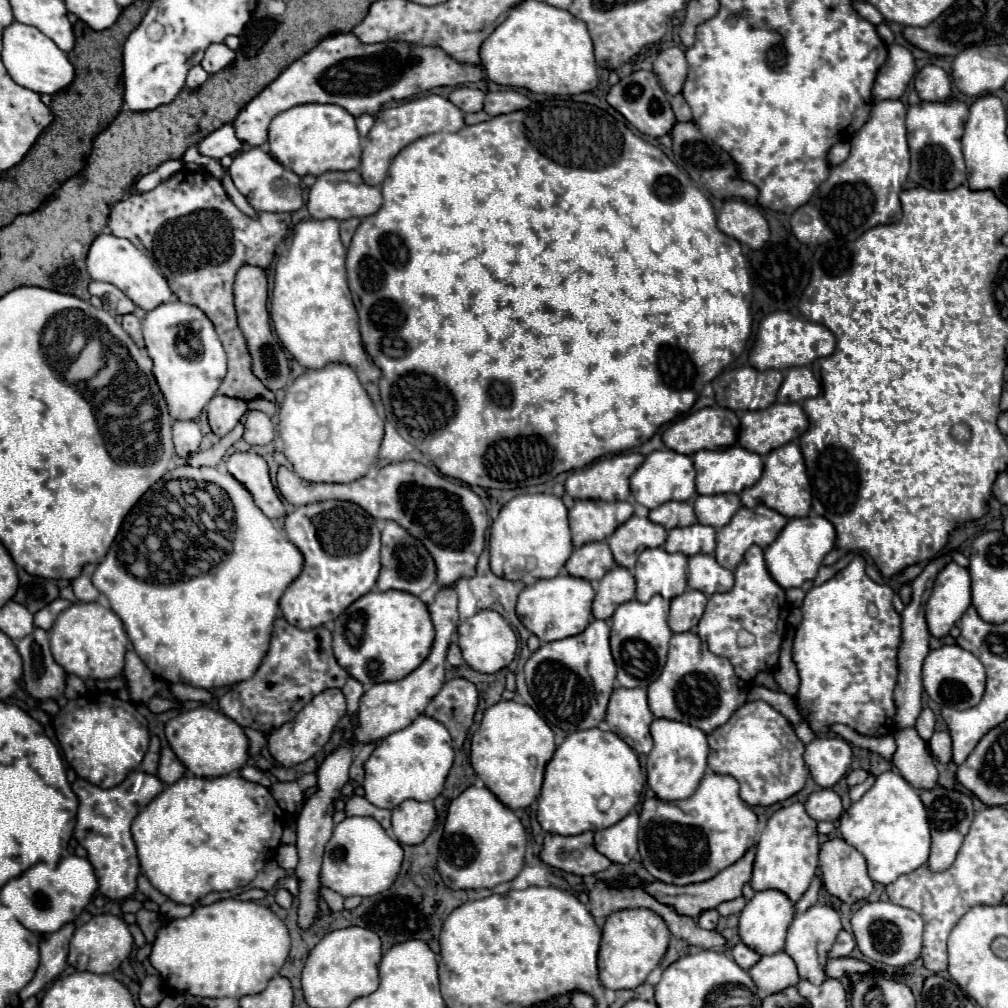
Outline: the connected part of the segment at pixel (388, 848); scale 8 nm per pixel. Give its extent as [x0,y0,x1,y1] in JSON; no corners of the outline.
[322,816,404,896]

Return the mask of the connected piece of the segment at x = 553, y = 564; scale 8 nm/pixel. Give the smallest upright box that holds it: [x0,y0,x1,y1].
[490,494,574,580]

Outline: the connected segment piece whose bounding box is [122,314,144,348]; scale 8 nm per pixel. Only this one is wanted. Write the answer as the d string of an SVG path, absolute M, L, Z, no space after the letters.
M128 314L122 318L122 328L130 334L130 338L140 346L144 348L144 340L142 340L142 330L140 330L140 320L134 316L134 314Z

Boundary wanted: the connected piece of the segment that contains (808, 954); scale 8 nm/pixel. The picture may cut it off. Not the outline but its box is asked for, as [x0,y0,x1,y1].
[784,904,842,984]

